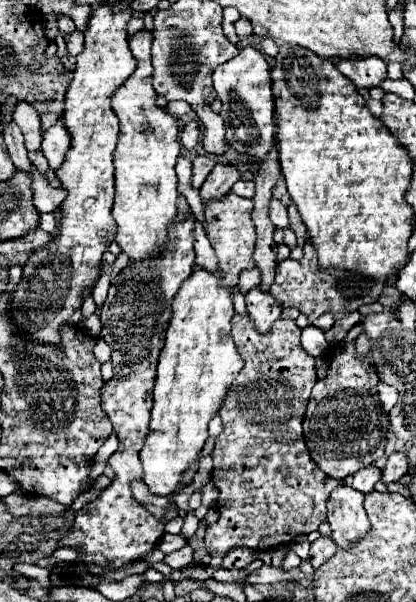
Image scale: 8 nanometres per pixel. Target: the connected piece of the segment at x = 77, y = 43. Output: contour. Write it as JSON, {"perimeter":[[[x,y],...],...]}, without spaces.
{"perimeter":[[[74,30],[72,34],[66,34],[66,36],[64,36],[64,40],[66,40],[68,52],[70,52],[72,56],[76,56],[76,54],[80,54],[80,52],[82,52],[82,48],[84,48],[84,40],[82,40],[80,30]]]}

